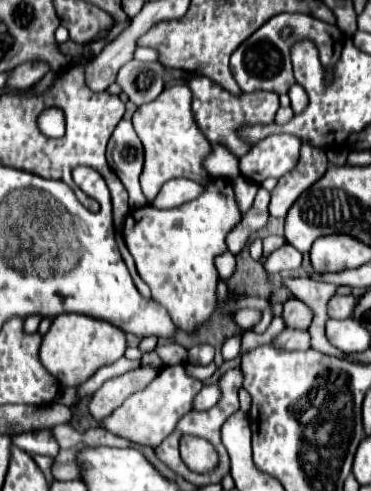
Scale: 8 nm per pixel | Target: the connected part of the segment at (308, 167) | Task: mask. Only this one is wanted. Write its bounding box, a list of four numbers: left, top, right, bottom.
[269,145,329,217]

